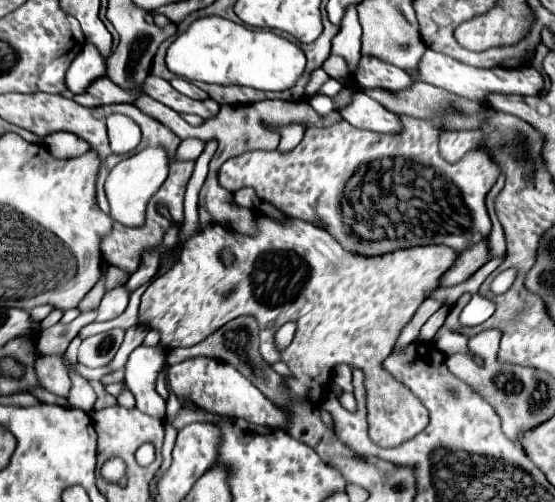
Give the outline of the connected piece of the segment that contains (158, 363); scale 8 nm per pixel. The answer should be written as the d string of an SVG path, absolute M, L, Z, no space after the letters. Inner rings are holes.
M146 346L136 348L126 362L126 384L136 388L136 406L141 412L160 418L166 418L166 402L156 392L156 378L166 364L164 346Z

